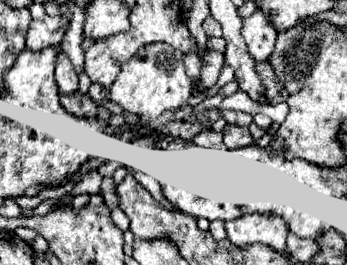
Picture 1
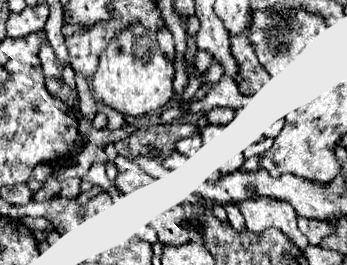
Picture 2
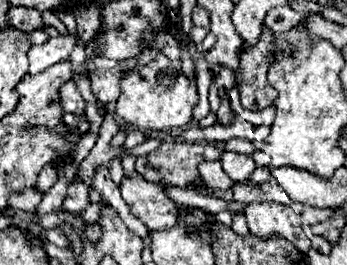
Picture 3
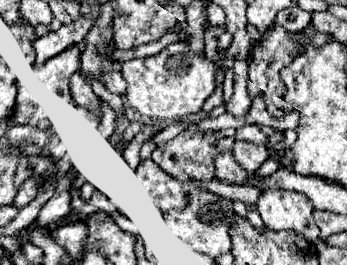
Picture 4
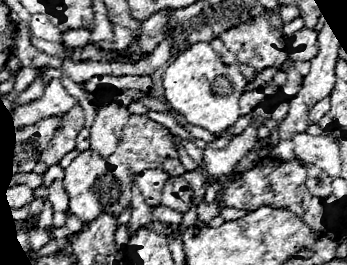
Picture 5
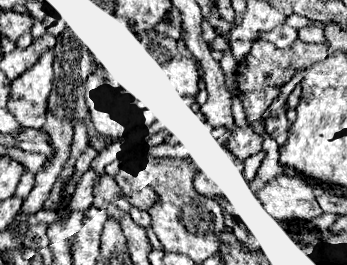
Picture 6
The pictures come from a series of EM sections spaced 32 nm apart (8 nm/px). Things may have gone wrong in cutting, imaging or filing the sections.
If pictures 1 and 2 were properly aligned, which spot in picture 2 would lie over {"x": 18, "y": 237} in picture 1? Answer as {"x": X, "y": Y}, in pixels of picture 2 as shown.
{"x": 24, "y": 226}

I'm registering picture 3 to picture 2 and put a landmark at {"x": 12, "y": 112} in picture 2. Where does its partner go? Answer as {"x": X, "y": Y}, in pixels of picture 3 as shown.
{"x": 15, "y": 130}

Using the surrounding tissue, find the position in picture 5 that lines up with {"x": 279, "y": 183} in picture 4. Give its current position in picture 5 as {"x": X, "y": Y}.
{"x": 168, "y": 236}

